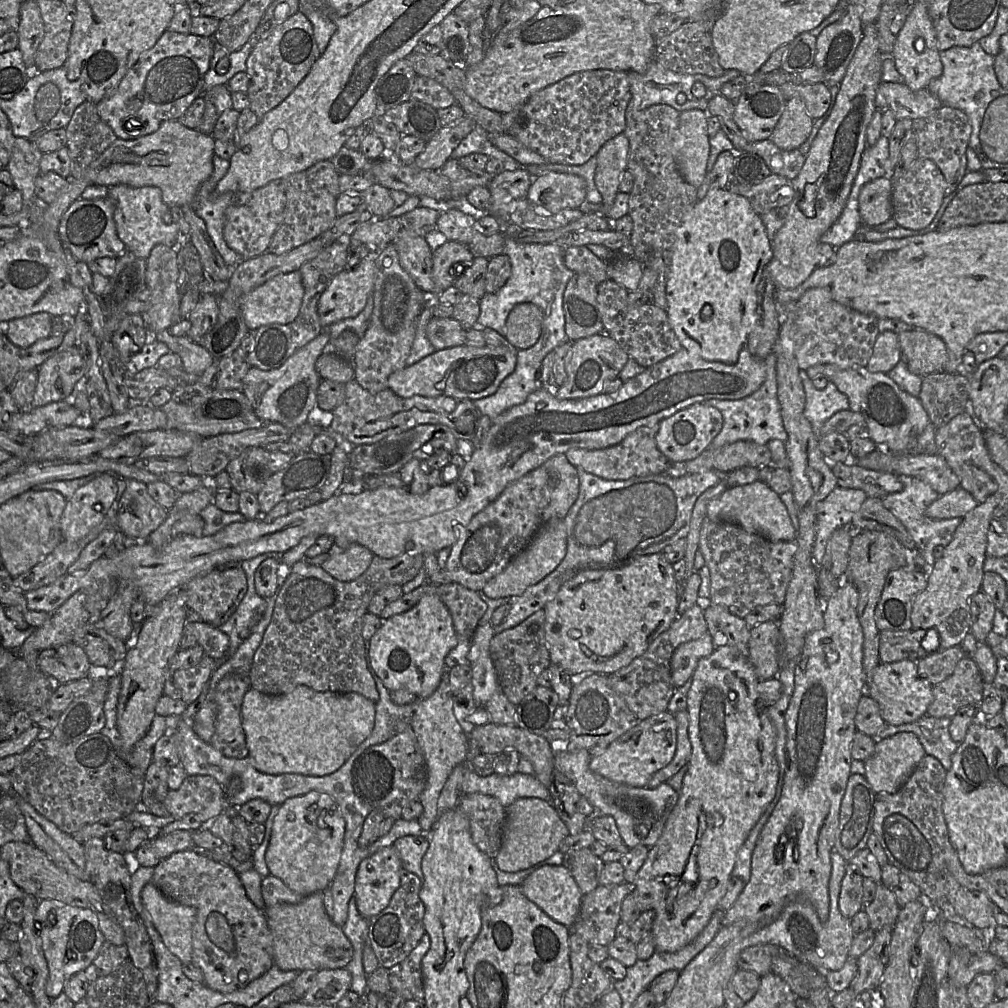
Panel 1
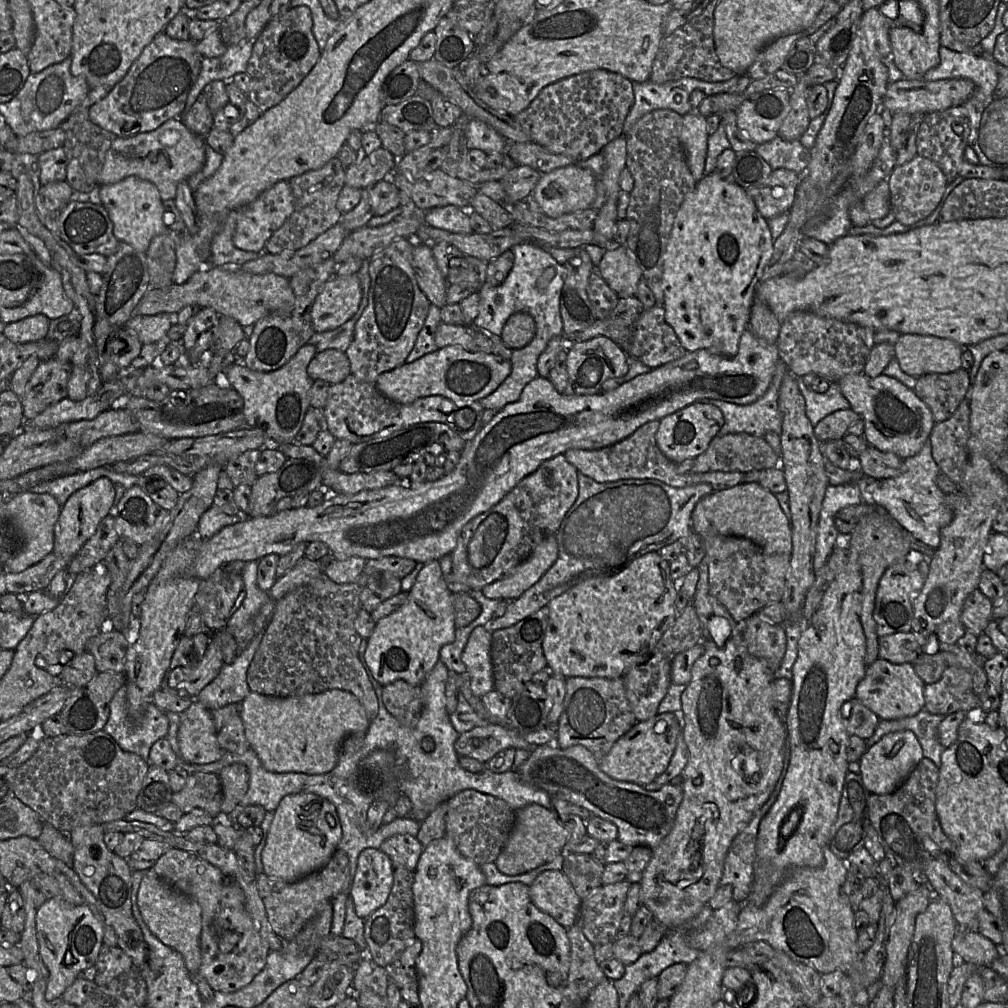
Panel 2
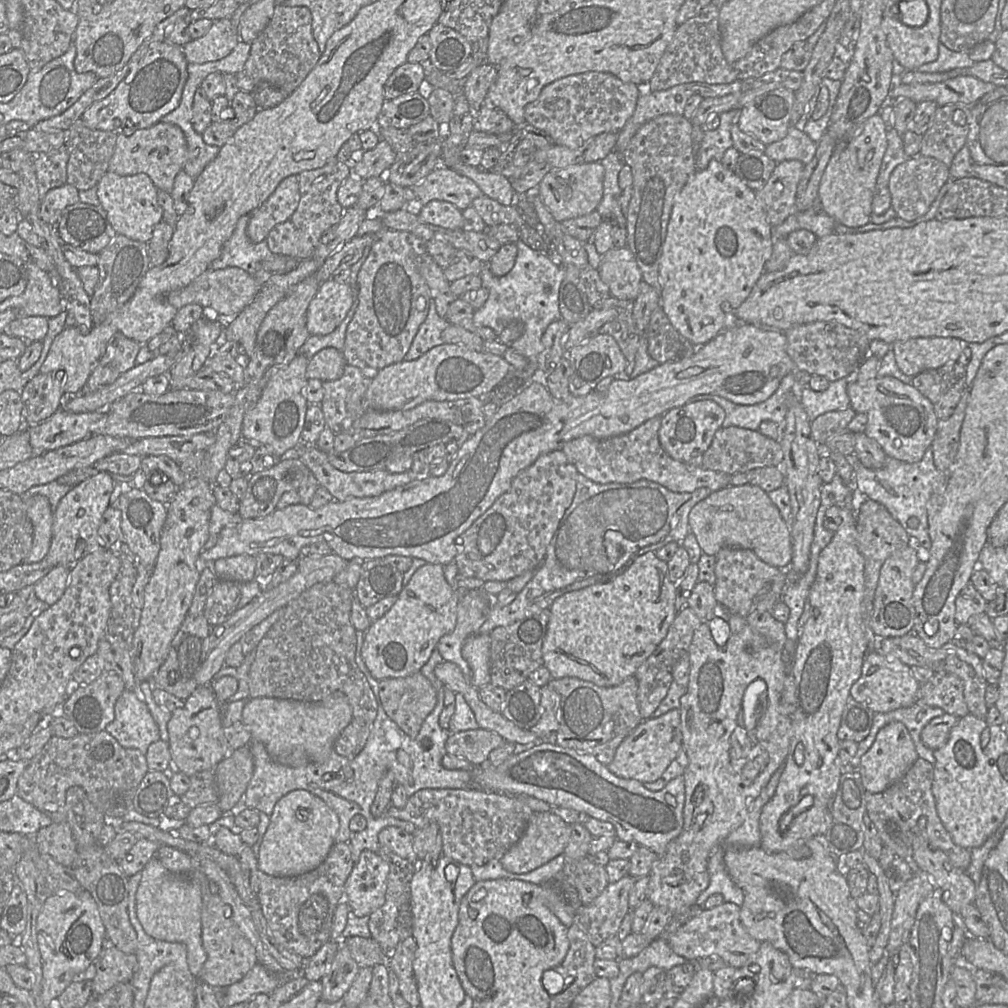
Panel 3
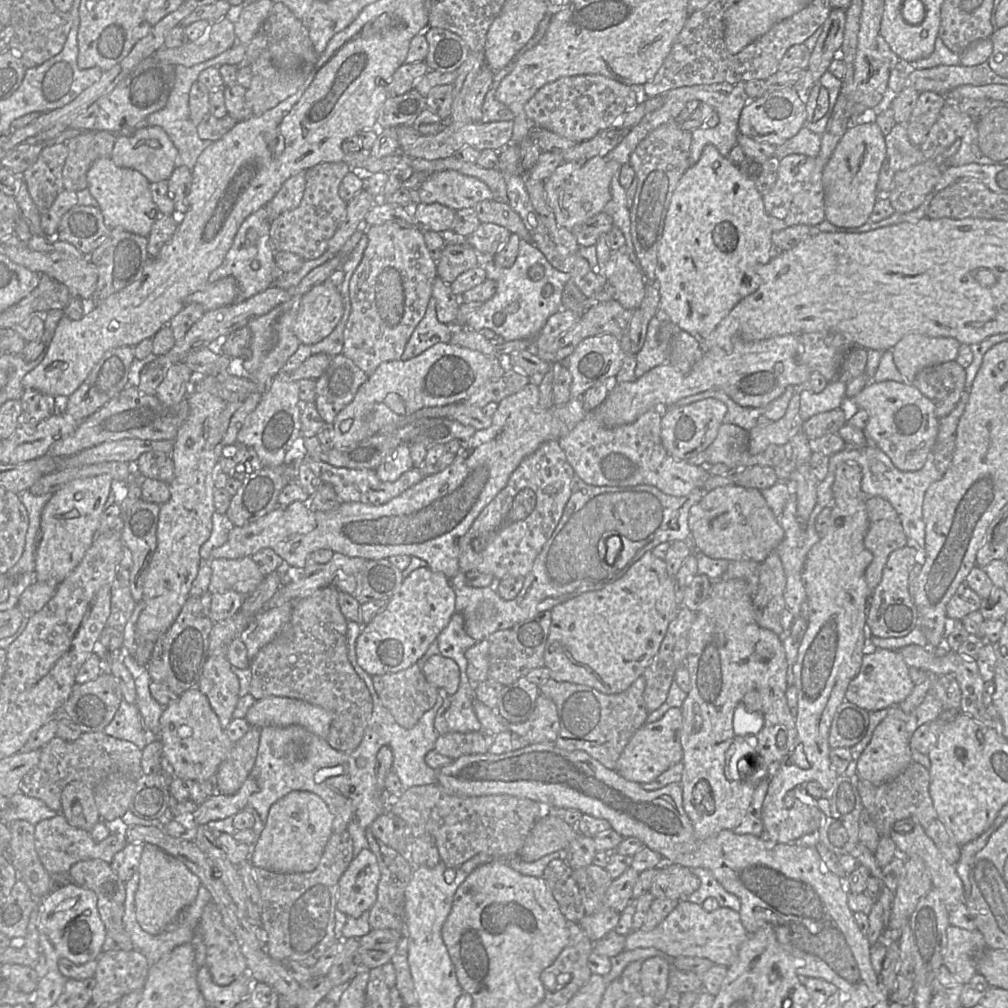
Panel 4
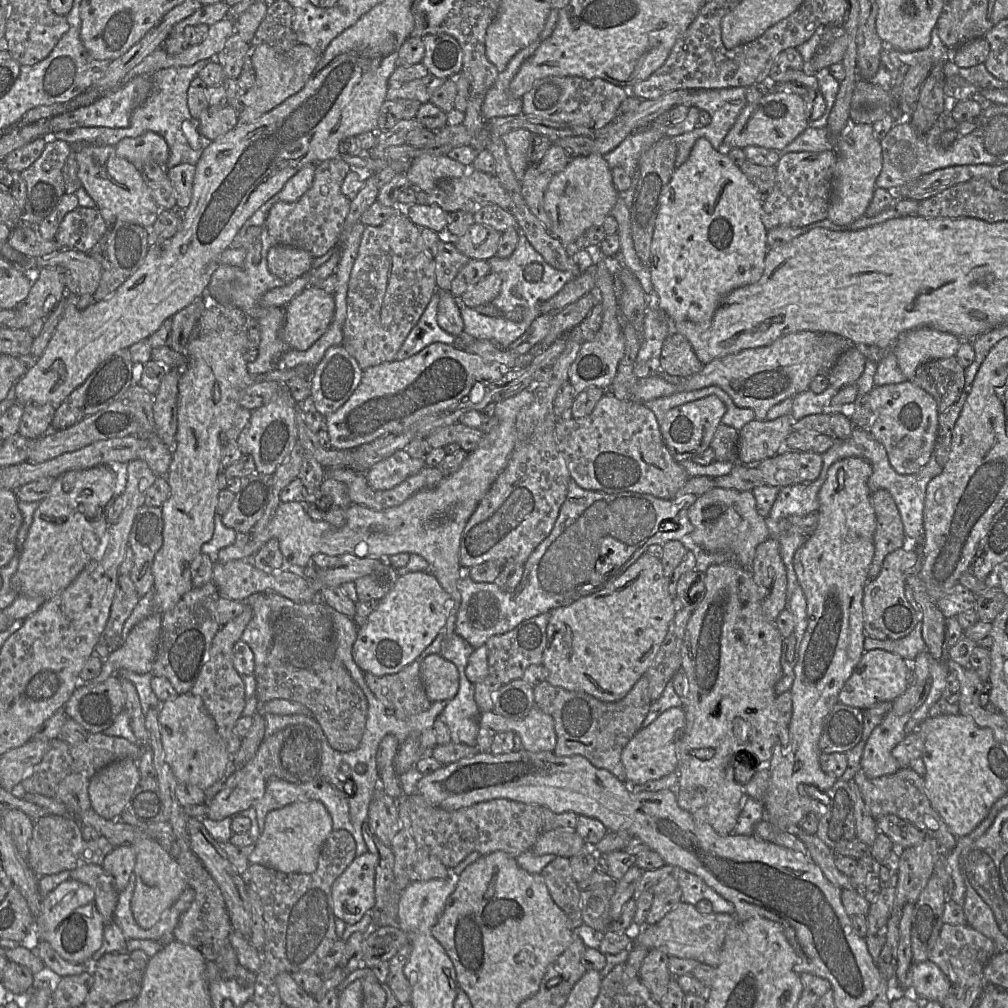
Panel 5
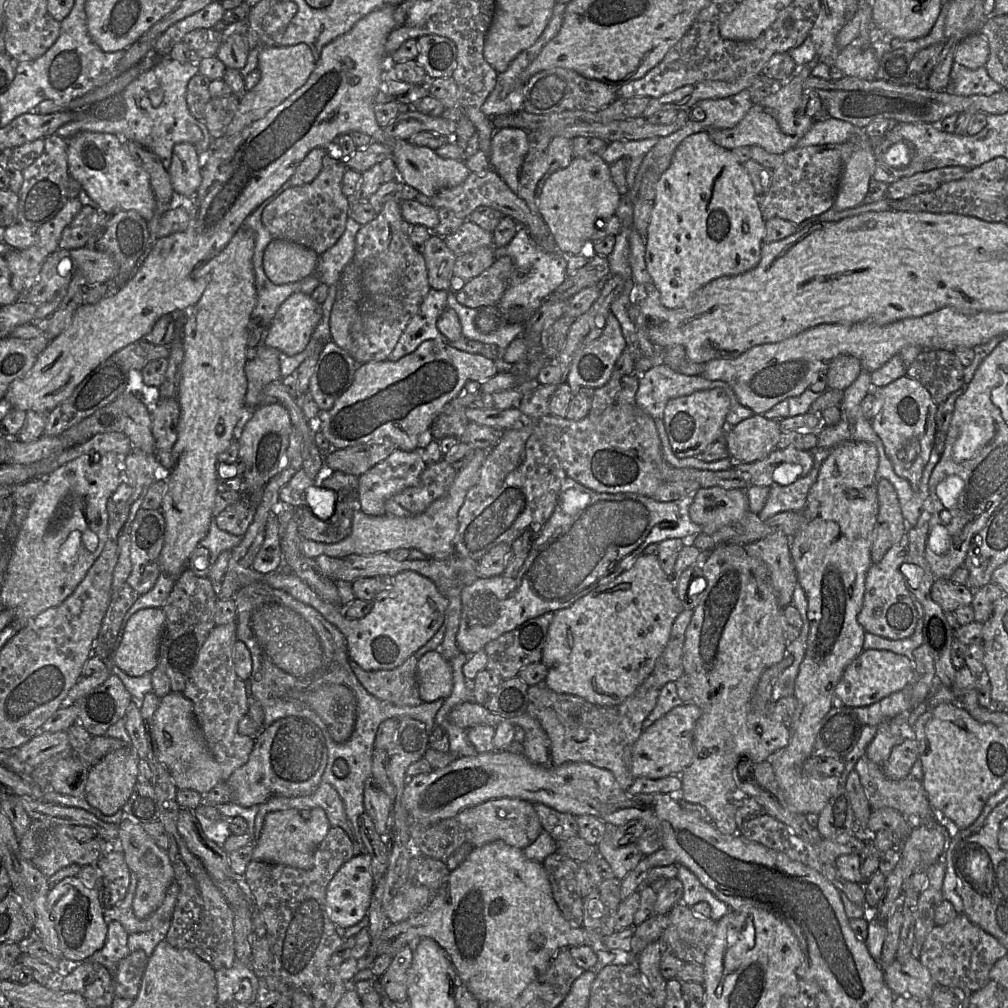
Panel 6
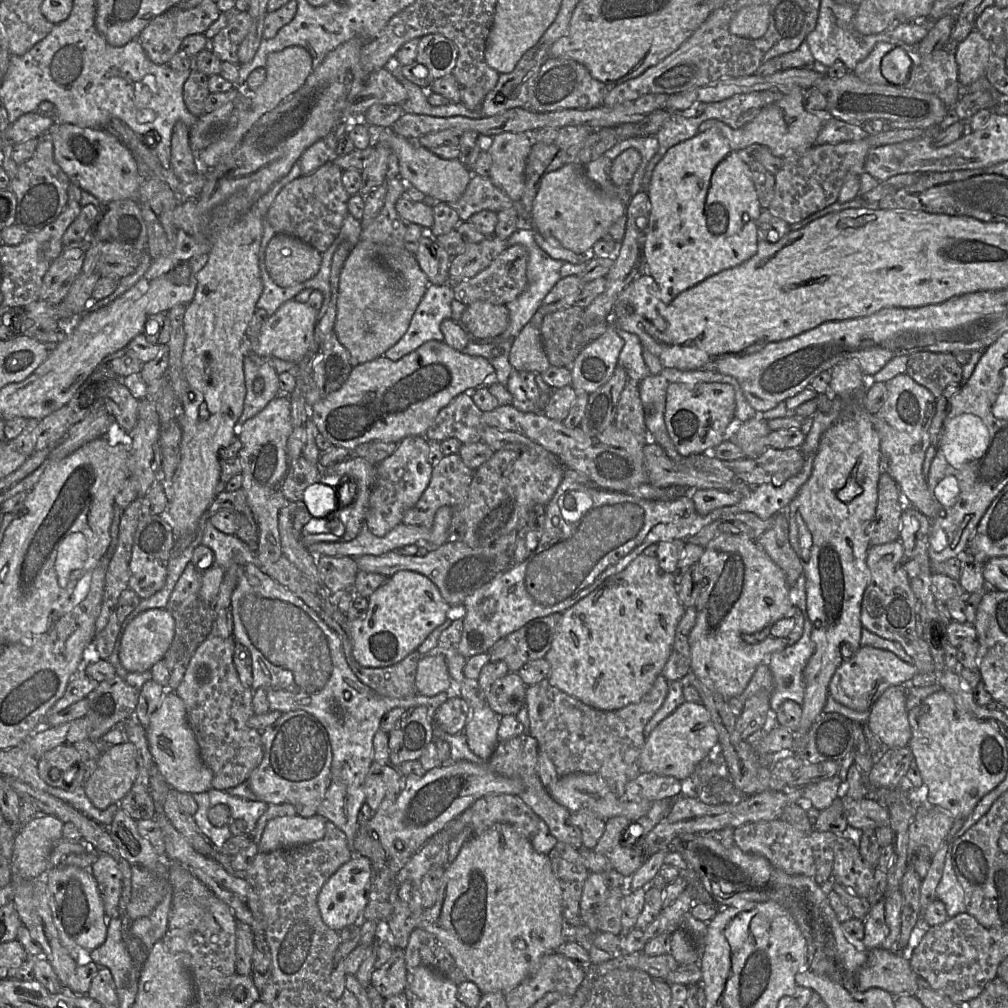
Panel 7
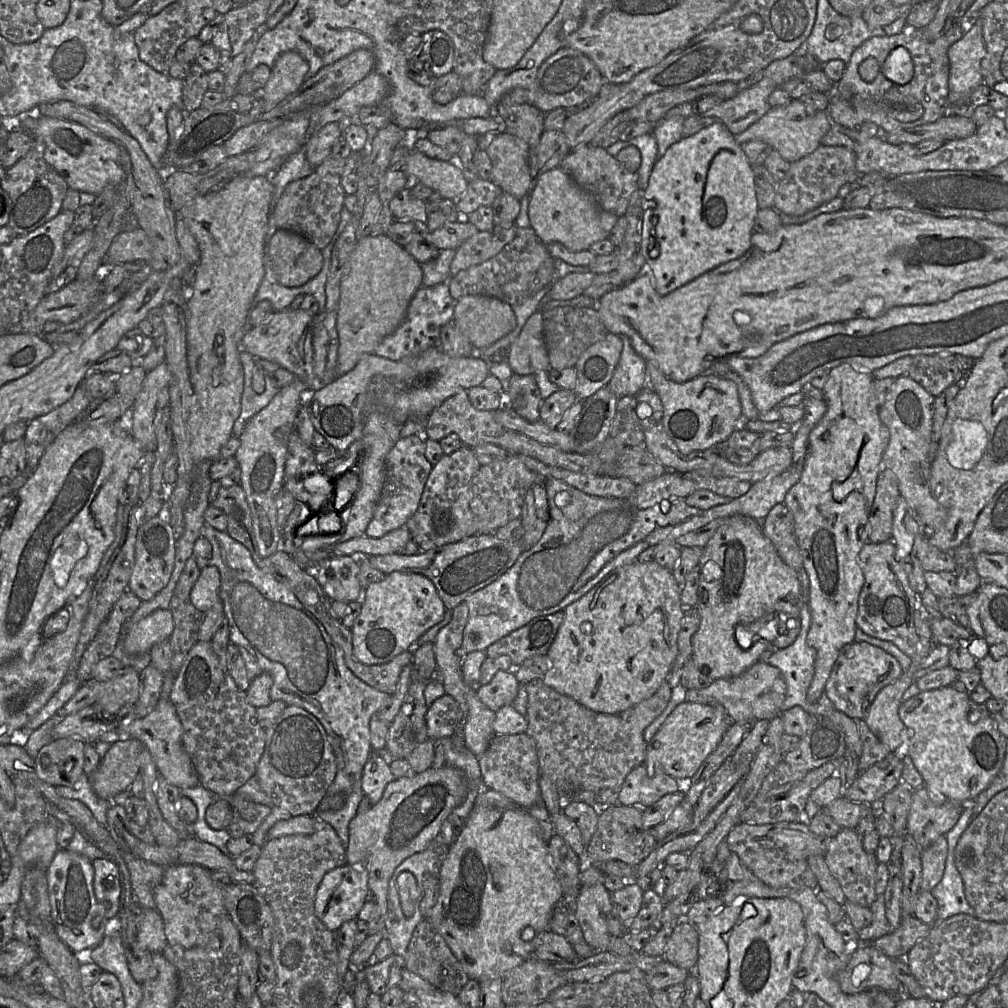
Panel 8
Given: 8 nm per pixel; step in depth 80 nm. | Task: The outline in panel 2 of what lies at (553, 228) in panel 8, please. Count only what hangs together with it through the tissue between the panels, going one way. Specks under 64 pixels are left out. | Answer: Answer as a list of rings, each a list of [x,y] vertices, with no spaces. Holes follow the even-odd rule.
[[[567,165],[542,174],[530,195],[548,217],[591,208],[596,198],[593,173],[576,165]]]

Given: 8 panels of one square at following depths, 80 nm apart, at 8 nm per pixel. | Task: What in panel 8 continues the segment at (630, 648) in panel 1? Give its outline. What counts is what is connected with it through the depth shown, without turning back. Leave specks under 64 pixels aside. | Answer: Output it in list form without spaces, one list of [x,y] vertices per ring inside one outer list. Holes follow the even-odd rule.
[[[654,560],[645,563],[635,561],[611,571],[585,595],[563,610],[564,621],[546,654],[550,659],[550,668],[543,676],[543,682],[558,693],[569,696],[586,708],[598,713],[617,714],[650,698],[665,680],[672,678],[673,664],[678,654],[678,635],[685,615],[685,608],[681,602],[681,587],[672,571],[660,566]]]

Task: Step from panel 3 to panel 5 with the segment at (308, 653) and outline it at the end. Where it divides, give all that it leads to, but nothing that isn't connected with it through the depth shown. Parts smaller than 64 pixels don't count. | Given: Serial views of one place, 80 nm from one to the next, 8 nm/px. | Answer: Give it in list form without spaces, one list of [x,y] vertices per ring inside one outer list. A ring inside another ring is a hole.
[[[336,657],[321,658],[307,668],[289,664],[267,664],[265,671],[255,678],[255,696],[259,704],[273,699],[301,703],[321,725],[333,749],[349,752],[359,746],[366,726],[368,701],[363,690]]]

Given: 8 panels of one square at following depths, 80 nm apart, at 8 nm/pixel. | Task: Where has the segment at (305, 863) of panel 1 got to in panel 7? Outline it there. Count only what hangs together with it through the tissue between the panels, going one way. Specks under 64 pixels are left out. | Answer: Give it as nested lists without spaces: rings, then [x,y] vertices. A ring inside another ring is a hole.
[[[297,814],[275,817],[266,824],[258,845],[259,852],[271,852],[320,840],[325,835],[326,821],[319,814],[309,818]]]

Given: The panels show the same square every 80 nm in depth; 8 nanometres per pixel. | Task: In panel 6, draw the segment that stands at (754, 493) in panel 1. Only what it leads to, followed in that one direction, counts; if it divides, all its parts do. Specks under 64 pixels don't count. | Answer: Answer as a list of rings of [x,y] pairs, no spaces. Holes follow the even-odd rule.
[[[722,487],[700,488],[694,493],[694,501],[690,506],[689,515],[693,522],[702,527],[702,532],[711,534],[723,526],[738,519],[749,510],[749,498],[745,490],[724,489]]]

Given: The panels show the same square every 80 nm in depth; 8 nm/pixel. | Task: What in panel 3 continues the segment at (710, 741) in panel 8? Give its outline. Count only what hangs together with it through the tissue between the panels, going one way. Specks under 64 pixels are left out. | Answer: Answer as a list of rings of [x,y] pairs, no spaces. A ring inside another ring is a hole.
[[[672,709],[658,718],[643,720],[618,746],[612,762],[606,767],[616,776],[635,779],[642,784],[658,780],[677,757],[682,746],[679,709]]]

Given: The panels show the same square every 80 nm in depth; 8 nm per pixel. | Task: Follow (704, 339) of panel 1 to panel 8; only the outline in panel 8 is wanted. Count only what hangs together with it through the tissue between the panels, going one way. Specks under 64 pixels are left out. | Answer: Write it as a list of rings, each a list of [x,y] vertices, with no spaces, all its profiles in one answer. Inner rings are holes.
[[[716,122],[703,128],[699,132],[684,137],[680,141],[672,144],[666,150],[665,154],[654,164],[647,188],[645,189],[645,195],[647,199],[655,201],[656,207],[653,208],[653,214],[650,218],[650,231],[648,238],[645,237],[644,233],[643,254],[646,263],[653,271],[656,279],[656,291],[659,295],[665,296],[702,274],[726,262],[743,256],[749,250],[751,246],[751,236],[754,233],[754,220],[759,210],[754,183],[754,173],[741,145],[735,141],[734,135],[731,134],[722,122]]]

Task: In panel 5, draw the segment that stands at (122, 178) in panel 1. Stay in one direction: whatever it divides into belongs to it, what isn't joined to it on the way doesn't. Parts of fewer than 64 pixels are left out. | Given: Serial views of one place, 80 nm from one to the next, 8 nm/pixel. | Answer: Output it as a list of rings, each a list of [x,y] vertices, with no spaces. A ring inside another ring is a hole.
[[[153,131],[120,140],[115,146],[116,154],[134,164],[141,173],[145,163],[155,162],[166,168],[170,151],[166,140]]]

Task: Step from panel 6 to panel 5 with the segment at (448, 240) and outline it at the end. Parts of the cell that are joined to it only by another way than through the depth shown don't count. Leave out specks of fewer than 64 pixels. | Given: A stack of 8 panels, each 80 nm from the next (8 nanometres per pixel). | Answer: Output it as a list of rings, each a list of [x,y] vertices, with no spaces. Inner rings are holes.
[[[475,223],[464,235],[448,237],[455,247],[468,258],[488,260],[497,254],[501,232]]]

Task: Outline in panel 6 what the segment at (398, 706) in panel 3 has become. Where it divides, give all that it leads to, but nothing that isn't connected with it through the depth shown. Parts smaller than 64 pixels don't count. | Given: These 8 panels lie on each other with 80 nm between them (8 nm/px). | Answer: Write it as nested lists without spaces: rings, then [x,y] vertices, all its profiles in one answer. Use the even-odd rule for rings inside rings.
[[[415,654],[392,670],[366,671],[354,660],[350,666],[364,688],[375,697],[396,706],[418,706],[423,701],[417,681],[418,658]]]

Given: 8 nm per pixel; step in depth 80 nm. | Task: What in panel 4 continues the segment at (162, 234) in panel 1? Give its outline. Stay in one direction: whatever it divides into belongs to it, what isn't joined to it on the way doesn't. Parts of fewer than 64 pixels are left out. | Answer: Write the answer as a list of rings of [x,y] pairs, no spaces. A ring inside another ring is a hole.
[[[104,157],[91,165],[87,172],[87,182],[108,228],[122,227],[131,233],[148,238],[153,224],[162,212],[152,198],[150,182],[142,173],[131,168],[119,167],[114,164],[111,157]]]

